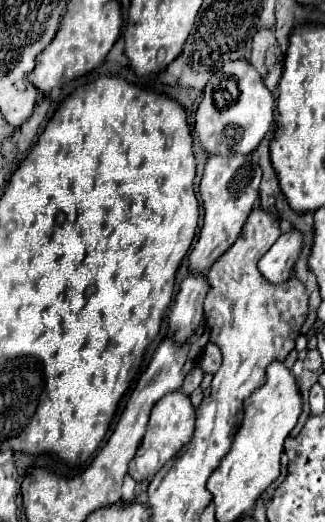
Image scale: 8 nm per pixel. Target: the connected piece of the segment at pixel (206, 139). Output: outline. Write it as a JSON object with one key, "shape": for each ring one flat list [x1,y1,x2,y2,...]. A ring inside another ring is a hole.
{"shape":[[232,61,220,67,204,89,202,103,196,109,194,131,204,153,226,155,226,153,252,153,264,135,270,131,274,121,274,97,266,89,260,73,248,61]]}

